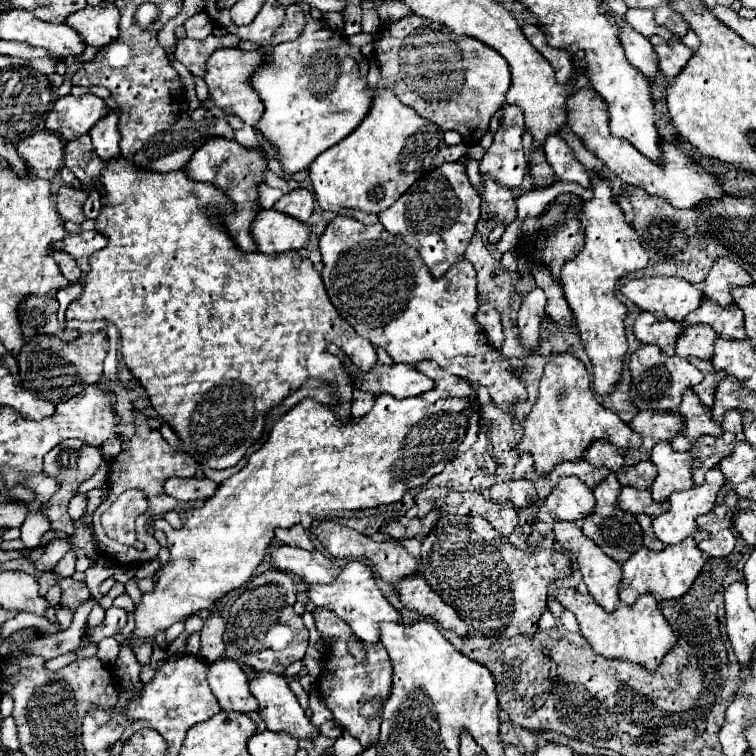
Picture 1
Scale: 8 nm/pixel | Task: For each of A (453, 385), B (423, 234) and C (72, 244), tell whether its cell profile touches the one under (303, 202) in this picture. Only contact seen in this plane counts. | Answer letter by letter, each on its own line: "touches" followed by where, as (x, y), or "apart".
A: apart
B: apart
C: apart

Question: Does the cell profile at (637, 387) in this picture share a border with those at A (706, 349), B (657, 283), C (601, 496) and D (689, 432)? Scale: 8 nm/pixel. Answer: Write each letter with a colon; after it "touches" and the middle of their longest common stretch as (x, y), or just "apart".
A: touches (680, 356)
B: apart
C: apart
D: touches (682, 396)

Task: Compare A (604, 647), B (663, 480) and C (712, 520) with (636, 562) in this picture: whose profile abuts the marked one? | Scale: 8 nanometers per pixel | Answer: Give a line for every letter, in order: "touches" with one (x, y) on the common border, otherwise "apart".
A: touches (642, 595)
B: apart
C: touches (702, 540)

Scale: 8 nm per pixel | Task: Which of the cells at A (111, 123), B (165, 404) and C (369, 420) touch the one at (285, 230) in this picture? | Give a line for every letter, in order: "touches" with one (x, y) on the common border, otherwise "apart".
A: apart
B: touches (275, 253)
C: apart

